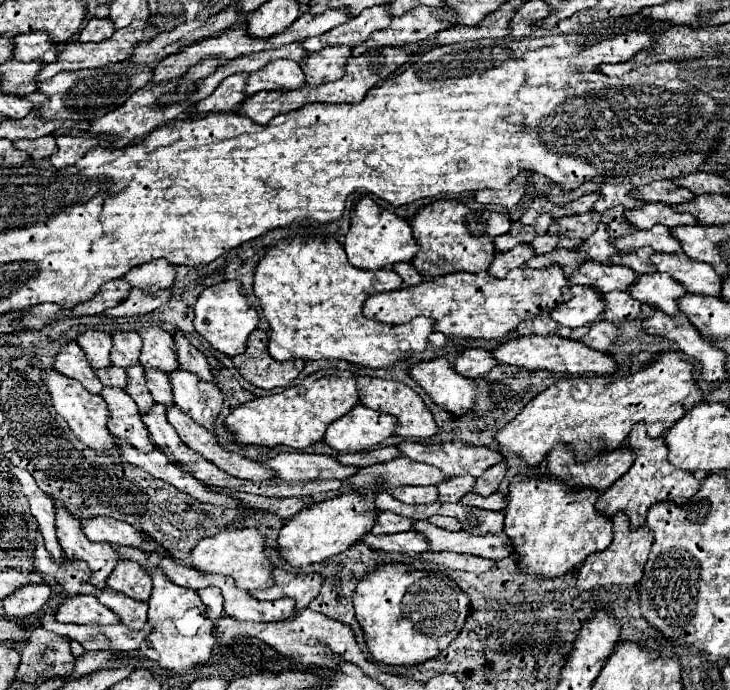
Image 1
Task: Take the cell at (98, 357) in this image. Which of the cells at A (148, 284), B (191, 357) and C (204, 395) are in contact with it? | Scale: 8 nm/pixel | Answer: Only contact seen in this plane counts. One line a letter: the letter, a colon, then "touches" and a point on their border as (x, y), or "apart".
A: apart
B: apart
C: apart

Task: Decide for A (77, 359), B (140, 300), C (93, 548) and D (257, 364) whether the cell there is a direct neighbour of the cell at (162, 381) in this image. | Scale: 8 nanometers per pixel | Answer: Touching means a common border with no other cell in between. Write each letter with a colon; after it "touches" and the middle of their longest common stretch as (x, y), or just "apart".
A: apart
B: apart
C: apart
D: apart

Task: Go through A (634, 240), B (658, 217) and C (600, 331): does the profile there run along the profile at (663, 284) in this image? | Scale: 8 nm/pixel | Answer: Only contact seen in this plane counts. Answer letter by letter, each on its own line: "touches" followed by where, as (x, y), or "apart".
A: apart
B: apart
C: apart

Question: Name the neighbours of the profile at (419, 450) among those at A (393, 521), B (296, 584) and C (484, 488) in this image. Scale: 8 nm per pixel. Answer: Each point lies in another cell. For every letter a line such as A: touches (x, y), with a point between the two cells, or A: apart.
A: apart
B: apart
C: touches (489, 467)

